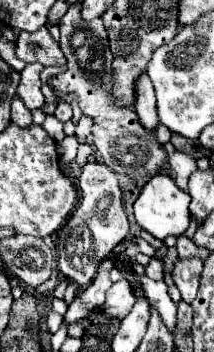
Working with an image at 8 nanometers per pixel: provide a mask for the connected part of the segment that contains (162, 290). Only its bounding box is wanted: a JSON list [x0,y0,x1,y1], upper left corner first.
[140,274,176,334]

